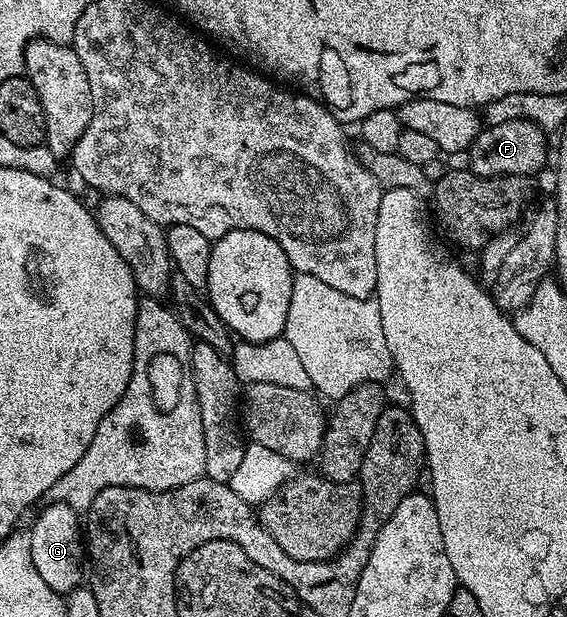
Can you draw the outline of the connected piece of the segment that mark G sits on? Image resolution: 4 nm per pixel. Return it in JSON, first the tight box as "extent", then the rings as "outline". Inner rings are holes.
{"extent":[29,503,85,595],"outline":[[[47,503],[39,511],[35,526],[29,529],[33,565],[49,587],[66,595],[72,589],[80,588],[85,581],[85,533],[81,528],[81,517],[76,509],[65,503]]]}

